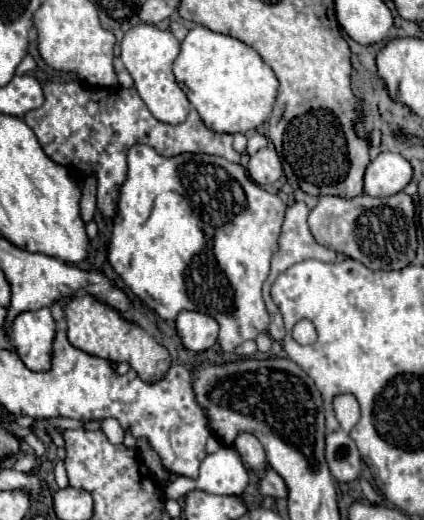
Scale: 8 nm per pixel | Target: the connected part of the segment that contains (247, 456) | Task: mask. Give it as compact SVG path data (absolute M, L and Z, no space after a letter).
M238 433L234 447L238 449L238 453L242 455L242 459L246 461L248 467L262 471L266 465L266 453L264 447L260 445L260 441L252 435L252 433Z

